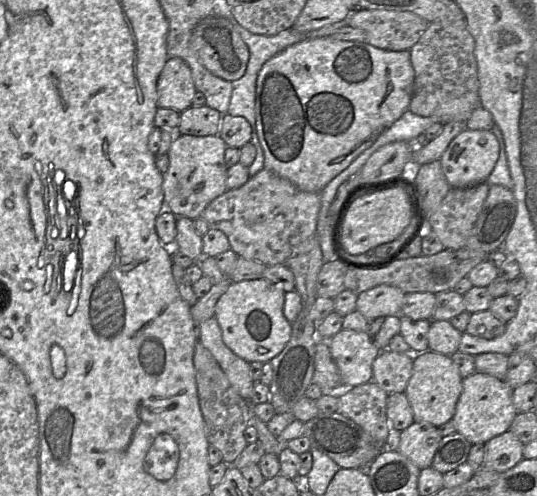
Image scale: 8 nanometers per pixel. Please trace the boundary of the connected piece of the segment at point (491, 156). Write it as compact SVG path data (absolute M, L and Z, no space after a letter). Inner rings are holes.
M466 129L450 142L440 158L440 163L451 188L466 188L485 182L498 158L499 142L491 130Z

